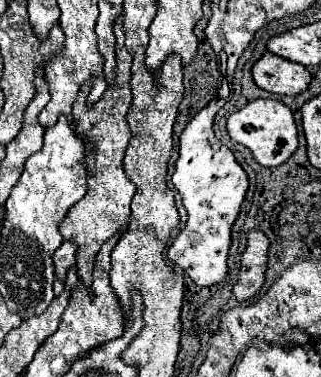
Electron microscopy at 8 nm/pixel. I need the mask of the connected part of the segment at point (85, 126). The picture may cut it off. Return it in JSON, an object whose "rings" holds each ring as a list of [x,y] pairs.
{"rings":[[[117,17],[115,21],[115,53],[117,53],[117,69],[115,69],[115,83],[109,87],[103,97],[99,99],[93,109],[85,107],[85,93],[77,97],[73,105],[73,119],[75,119],[75,133],[85,135],[89,139],[91,153],[85,153],[85,165],[89,165],[89,177],[87,177],[87,193],[83,195],[81,201],[77,201],[65,219],[61,221],[61,235],[65,241],[73,241],[77,245],[77,273],[79,279],[85,283],[85,287],[91,287],[91,271],[93,271],[93,261],[101,245],[111,239],[117,233],[127,231],[129,227],[129,203],[135,193],[135,185],[127,179],[123,173],[123,151],[131,139],[129,125],[125,121],[125,115],[131,105],[131,89],[129,89],[129,79],[131,79],[131,55],[127,53],[123,41],[123,31],[121,31],[121,21],[123,17]]]}

